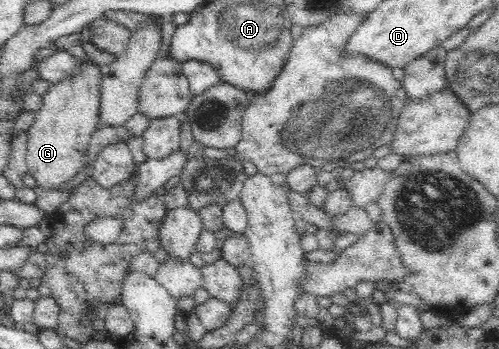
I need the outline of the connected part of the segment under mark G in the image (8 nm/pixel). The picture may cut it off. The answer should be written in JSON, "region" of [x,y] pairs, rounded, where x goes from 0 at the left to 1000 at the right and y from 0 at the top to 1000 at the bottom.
{"region":[[[156,172],[150,206],[124,232],[100,241],[86,266],[82,309],[70,321],[70,344],[54,370],[54,441],[50,444],[54,490],[68,501],[72,533],[92,544],[114,544],[118,533],[144,513],[166,476],[166,456],[176,427],[184,381],[192,375],[200,341],[200,195],[188,175]]]}

